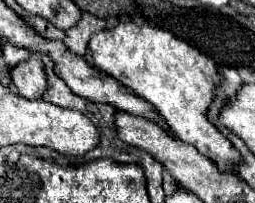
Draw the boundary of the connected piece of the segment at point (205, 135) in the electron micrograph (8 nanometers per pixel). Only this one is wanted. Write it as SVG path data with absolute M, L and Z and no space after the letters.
M121 20L113 28L105 28L89 40L91 64L105 74L113 74L123 86L137 96L151 102L167 120L171 132L181 142L195 146L201 154L209 156L221 170L233 170L237 150L229 140L207 120L207 108L213 100L217 66L197 48L175 38L171 32L153 28L149 24L137 26L131 20Z

